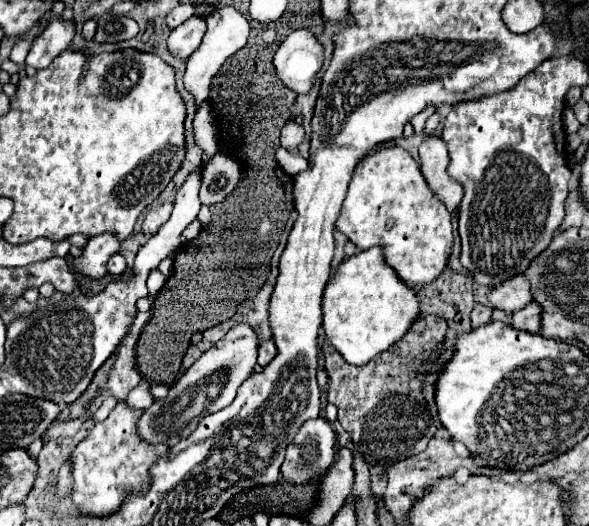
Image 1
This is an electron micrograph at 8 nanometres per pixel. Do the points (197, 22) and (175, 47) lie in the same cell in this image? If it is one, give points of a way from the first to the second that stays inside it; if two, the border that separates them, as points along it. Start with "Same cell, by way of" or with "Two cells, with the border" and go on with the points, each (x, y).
Same cell, by way of (177, 38)

